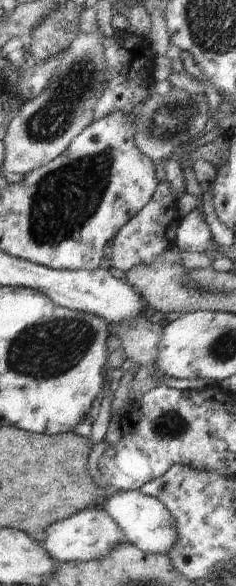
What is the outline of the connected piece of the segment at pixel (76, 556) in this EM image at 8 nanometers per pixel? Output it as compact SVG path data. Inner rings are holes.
M86 508L70 517L54 522L46 528L41 546L56 560L62 563L87 562L109 556L116 546L127 542L118 524L102 508Z

